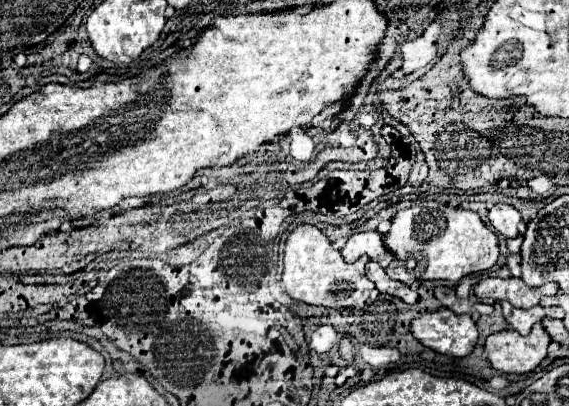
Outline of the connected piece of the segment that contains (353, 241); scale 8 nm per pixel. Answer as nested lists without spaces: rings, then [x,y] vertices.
[[[363,231],[349,237],[345,247],[341,249],[341,255],[347,263],[357,261],[361,255],[367,255],[369,259],[377,261],[383,269],[393,261],[393,255],[383,243],[383,235],[379,231]]]

